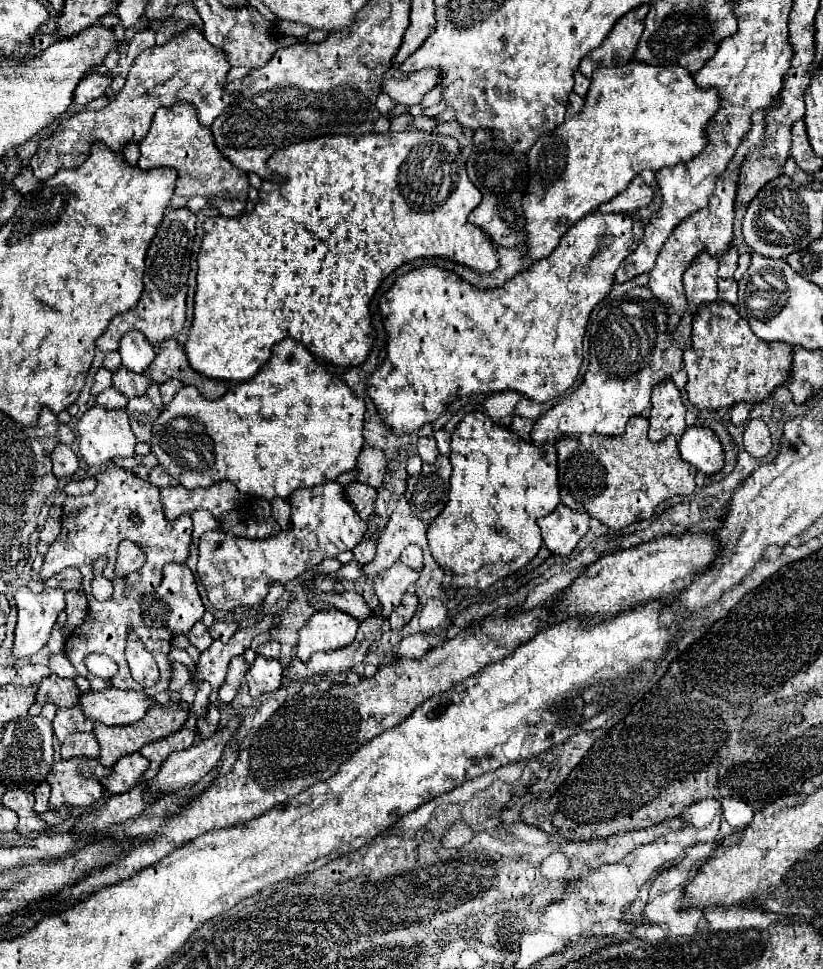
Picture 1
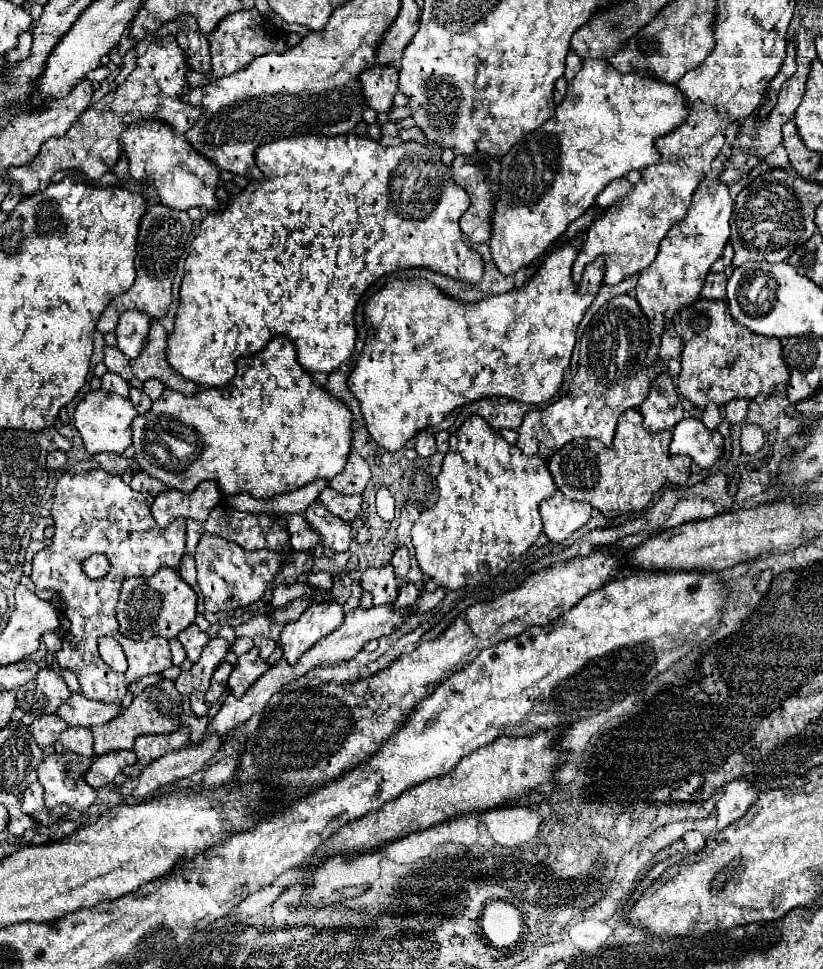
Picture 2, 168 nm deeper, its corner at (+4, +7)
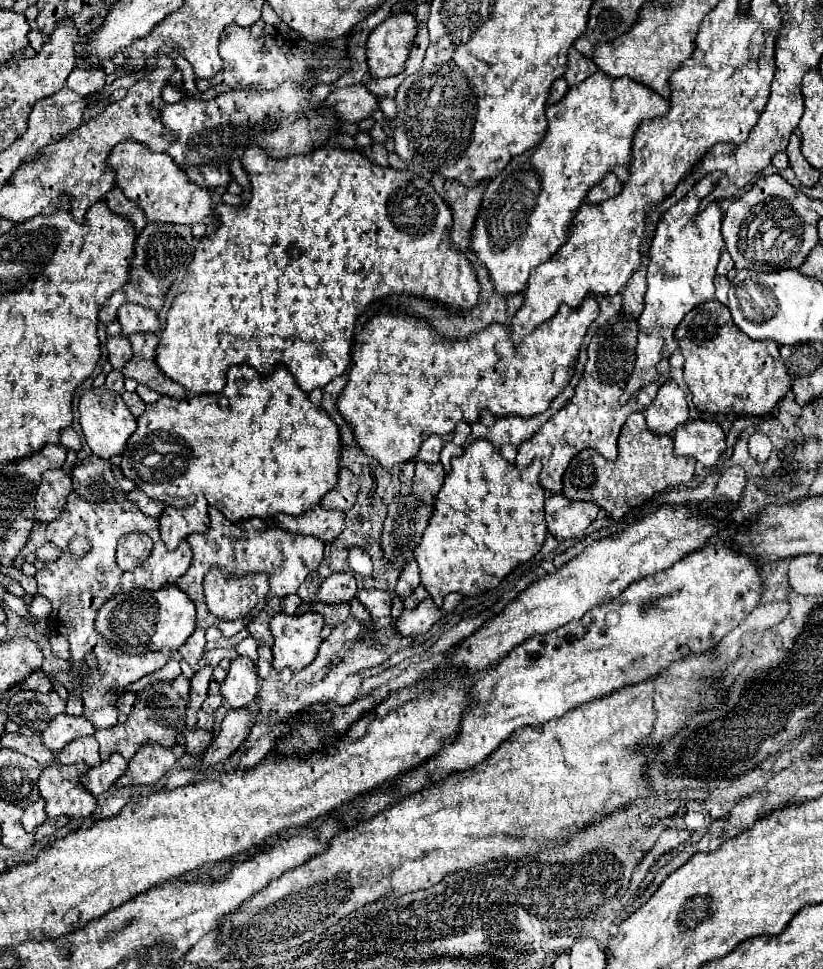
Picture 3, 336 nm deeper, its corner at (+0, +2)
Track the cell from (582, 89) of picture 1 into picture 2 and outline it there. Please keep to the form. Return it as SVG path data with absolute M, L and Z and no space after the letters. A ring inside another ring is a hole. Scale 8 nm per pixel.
M570 51L568 57L566 57L566 71L564 71L566 81L570 83L570 81L576 77L576 73L578 73L580 69L582 69L582 59L580 59L574 51Z

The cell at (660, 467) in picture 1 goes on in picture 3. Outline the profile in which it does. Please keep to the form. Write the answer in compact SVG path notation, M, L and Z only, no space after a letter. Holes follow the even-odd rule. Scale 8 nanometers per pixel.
M632 412L620 432L620 450L614 462L606 460L592 448L582 450L570 460L564 478L562 494L570 500L588 500L602 508L610 518L620 520L626 512L642 506L656 492L670 486L686 486L694 476L694 458L682 458L672 454L674 442L670 436L660 436L648 430L642 412Z

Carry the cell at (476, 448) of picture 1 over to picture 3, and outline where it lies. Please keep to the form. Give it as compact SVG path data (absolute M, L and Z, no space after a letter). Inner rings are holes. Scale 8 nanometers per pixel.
M478 438L464 448L462 456L452 460L452 470L446 474L442 490L436 494L432 518L422 534L414 556L420 568L420 578L430 592L436 606L442 606L442 598L450 592L474 596L474 592L486 592L500 584L518 564L530 560L544 544L546 522L544 522L544 500L546 488L540 486L540 460L534 460L528 468L520 470L500 456L500 452L488 440Z

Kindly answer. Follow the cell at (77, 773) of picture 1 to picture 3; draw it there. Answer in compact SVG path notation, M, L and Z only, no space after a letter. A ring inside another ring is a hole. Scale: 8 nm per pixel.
M54 762L42 770L38 788L40 796L46 800L48 818L58 818L62 814L88 818L96 812L96 798L80 784L80 776L86 772L88 766L82 762L72 766Z

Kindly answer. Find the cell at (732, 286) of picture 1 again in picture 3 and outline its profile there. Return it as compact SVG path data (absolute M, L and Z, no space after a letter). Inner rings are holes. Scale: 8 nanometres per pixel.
M716 276L714 286L716 286L716 298L718 298L722 304L726 304L726 300L728 300L726 294L728 294L728 288L730 288L728 278L726 278L726 276Z

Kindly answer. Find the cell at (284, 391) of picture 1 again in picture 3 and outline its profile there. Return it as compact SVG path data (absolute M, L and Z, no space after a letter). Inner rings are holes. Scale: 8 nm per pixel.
M238 364L232 366L228 370L228 378L226 378L226 386L224 386L224 408L218 404L220 398L218 394L202 394L202 396L188 396L184 400L174 400L170 396L162 396L156 404L148 404L146 412L138 418L138 428L136 432L130 436L128 440L128 456L126 452L122 454L122 472L126 478L134 480L138 484L138 488L148 494L150 498L156 500L164 500L168 506L176 506L176 508L184 508L184 506L192 506L198 494L204 494L210 506L216 506L228 520L240 520L240 518L270 518L278 512L290 514L290 516L298 516L306 510L310 510L314 504L318 504L322 500L322 496L326 492L330 492L330 488L334 488L334 484L338 482L338 456L342 452L342 444L340 444L340 430L334 424L334 420L320 408L314 406L308 398L306 392L300 390L300 386L296 384L294 376L290 374L290 370L286 366L276 366L268 376L256 372L252 366L248 364Z

